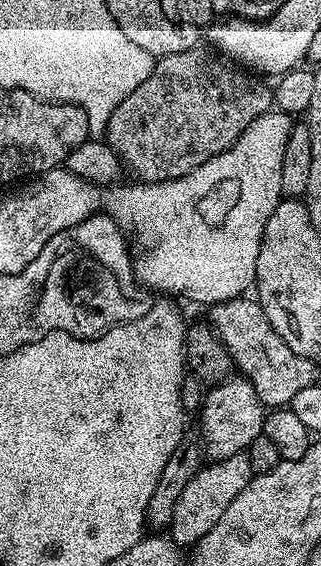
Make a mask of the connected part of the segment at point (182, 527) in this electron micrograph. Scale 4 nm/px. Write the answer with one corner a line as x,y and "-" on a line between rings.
247,453
208,462
197,473
197,477
193,477
193,481
189,481
189,485
185,485
185,490
181,493
177,506
173,508
169,538
183,549
199,543
201,537
205,537
205,533
209,533
209,529
213,529
213,525
217,525
221,513
225,513
225,509
229,509
229,504
237,498
237,493
241,493
241,489
245,489
245,485
249,485
251,476
250,457

